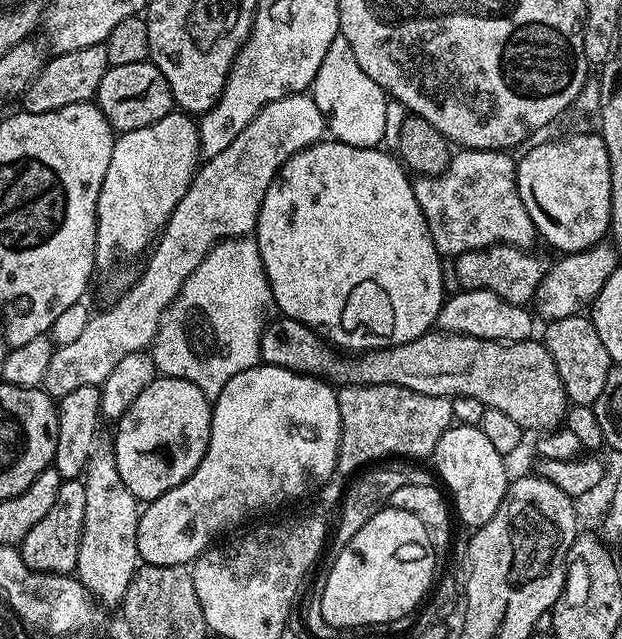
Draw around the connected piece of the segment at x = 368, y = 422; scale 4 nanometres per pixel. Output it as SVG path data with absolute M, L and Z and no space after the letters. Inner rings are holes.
M348 385L338 390L339 410L341 411L341 439L339 440L340 474L354 474L372 463L384 459L423 459L430 458L437 447L437 439L453 424L451 398L437 395L421 395L400 385Z

